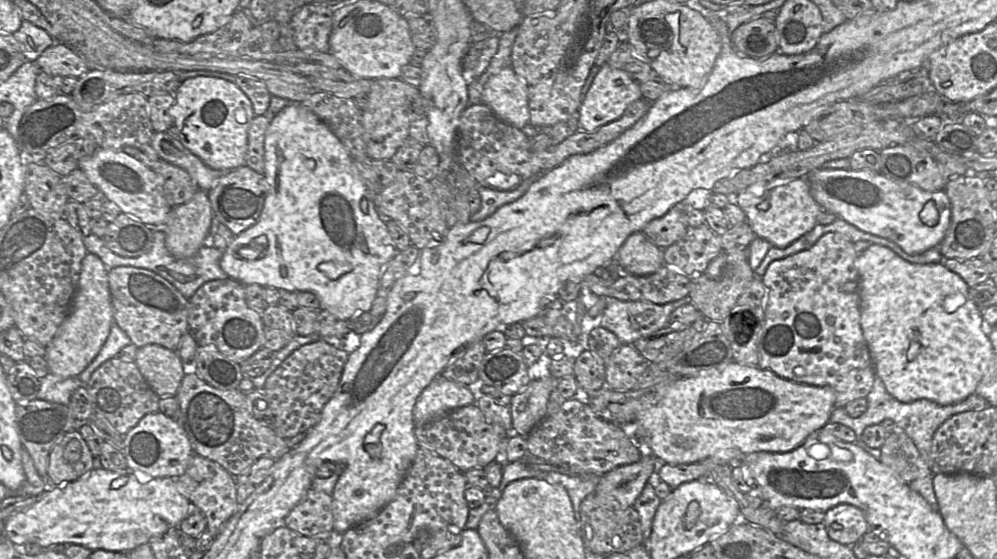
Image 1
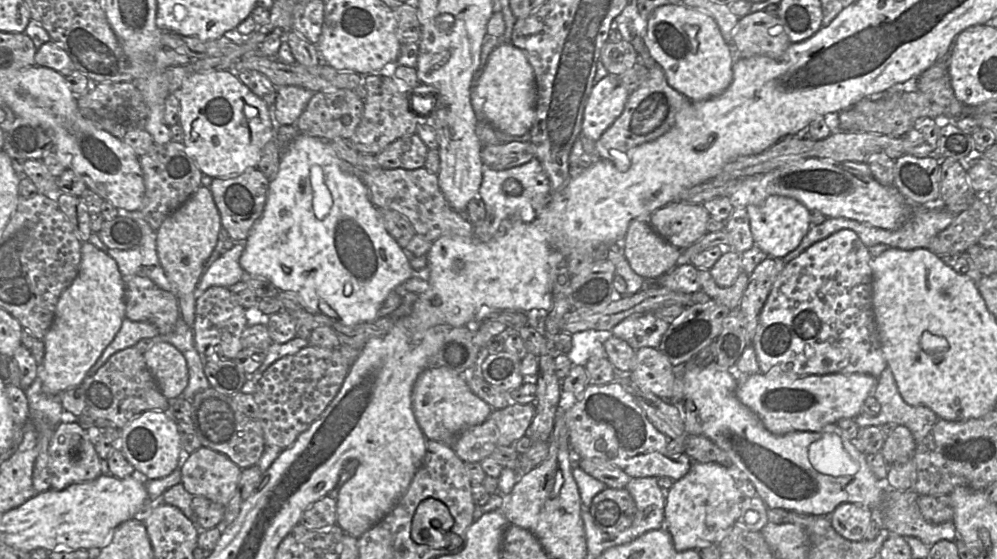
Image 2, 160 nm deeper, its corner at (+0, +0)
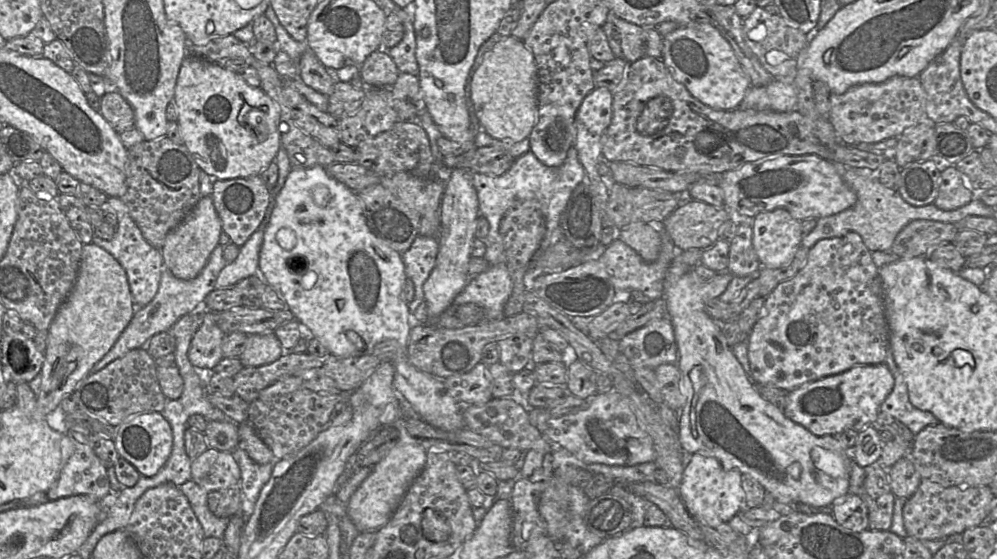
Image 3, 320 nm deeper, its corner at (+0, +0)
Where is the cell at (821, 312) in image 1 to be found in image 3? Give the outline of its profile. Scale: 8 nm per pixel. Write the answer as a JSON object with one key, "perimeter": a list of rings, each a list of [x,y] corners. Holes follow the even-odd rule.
{"perimeter":[[[849,232],[841,237],[822,239],[812,246],[805,266],[794,277],[778,284],[766,297],[764,312],[754,325],[747,343],[751,380],[787,391],[856,366],[885,363],[889,329],[879,268],[861,236]]]}

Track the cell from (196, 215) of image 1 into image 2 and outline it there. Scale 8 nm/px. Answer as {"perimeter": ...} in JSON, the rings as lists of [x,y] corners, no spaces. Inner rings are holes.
{"perimeter":[[[200,185],[184,204],[165,218],[157,230],[156,249],[160,264],[178,299],[180,316],[191,328],[195,322],[196,288],[221,227],[220,214],[210,188]]]}

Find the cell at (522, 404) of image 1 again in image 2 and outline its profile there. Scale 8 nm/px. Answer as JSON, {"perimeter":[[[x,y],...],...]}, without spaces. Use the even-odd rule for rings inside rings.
{"perimeter":[[[589,329],[571,334],[572,349],[567,354],[573,365],[585,366],[592,356],[606,357],[603,343],[611,331]]]}

